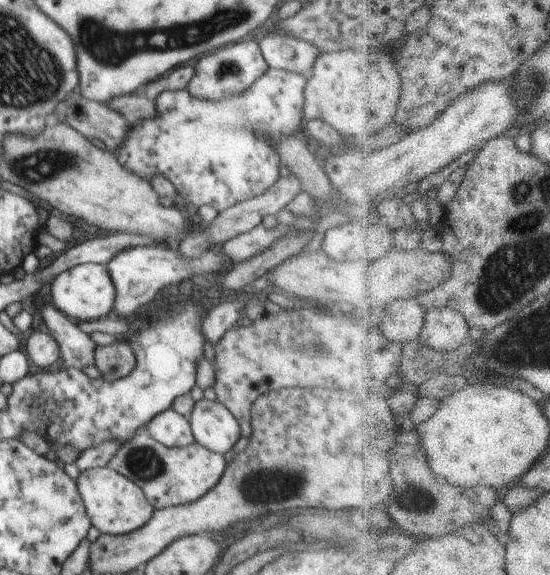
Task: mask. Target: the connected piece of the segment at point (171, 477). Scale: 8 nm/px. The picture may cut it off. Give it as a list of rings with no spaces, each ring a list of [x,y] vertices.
[[[146,427],[136,430],[136,434],[108,458],[110,462],[106,467],[139,486],[154,510],[197,501],[219,482],[227,467],[223,454],[210,452],[196,441],[186,448],[168,448],[156,442]]]

